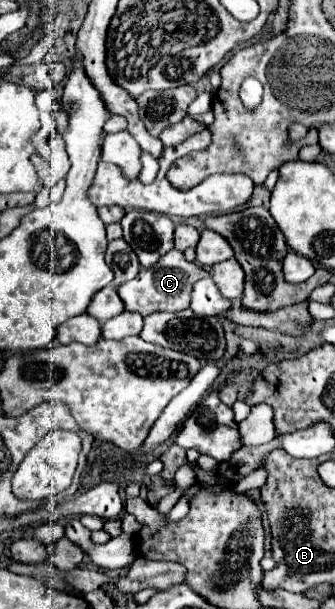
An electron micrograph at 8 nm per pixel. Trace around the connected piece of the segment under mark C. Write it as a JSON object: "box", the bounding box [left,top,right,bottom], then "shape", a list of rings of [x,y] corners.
{"box":[118,250,208,316],"shape":[[[172,250],[166,256],[162,256],[158,264],[154,264],[148,270],[142,270],[134,280],[122,284],[118,288],[118,296],[122,298],[126,310],[138,312],[142,316],[156,312],[156,310],[176,312],[176,310],[188,308],[192,286],[194,286],[196,280],[200,280],[204,276],[208,276],[208,272],[202,266],[198,266],[194,262],[186,262],[184,254],[180,250]]]}

